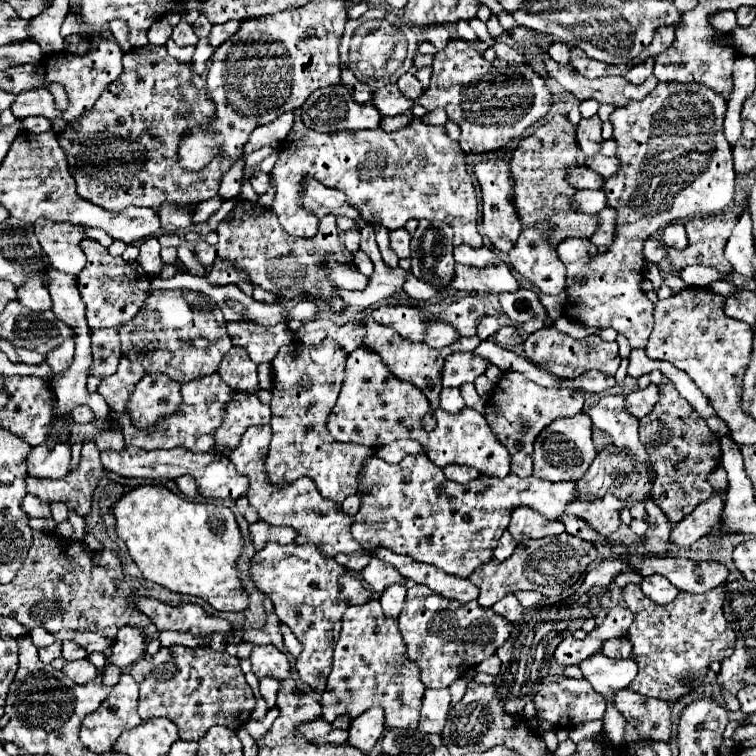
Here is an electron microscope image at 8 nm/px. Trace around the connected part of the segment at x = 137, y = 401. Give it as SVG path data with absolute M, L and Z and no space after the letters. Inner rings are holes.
M161 372L145 374L129 396L127 414L137 430L153 432L159 418L179 412L181 404L181 384Z

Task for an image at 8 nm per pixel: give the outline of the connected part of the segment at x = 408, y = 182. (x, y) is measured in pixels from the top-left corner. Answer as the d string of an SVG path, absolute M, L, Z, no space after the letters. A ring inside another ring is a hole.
M295 116L295 124L279 150L279 160L271 170L277 188L273 212L289 234L309 238L317 234L319 219L298 201L305 174L315 176L329 188L355 192L355 208L371 208L371 226L393 230L409 218L441 220L455 226L455 246L483 246L477 230L477 210L471 210L477 208L477 196L473 180L465 170L465 152L459 148L459 142L447 138L443 126L427 126L413 118L407 128L393 134L381 128L371 132L321 134L307 128Z

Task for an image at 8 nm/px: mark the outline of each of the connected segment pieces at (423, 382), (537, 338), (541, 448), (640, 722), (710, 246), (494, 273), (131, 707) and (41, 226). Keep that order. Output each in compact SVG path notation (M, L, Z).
M369 314L363 318L363 324L365 324L365 330L367 330L365 340L363 340L363 348L373 348L373 352L383 360L383 364L391 370L391 374L397 380L411 382L419 390L423 390L423 394L429 398L433 408L439 406L439 392L441 392L439 372L443 368L443 360L451 352L473 351L477 348L477 344L481 342L479 336L471 336L471 338L457 338L453 344L449 344L445 348L429 348L425 342L407 342L407 340L403 340L395 330L377 324Z
M555 326L551 328L541 328L533 334L529 334L523 342L525 356L537 364L539 368L551 372L557 378L577 378L589 370L599 370L607 376L615 376L619 368L619 352L617 352L617 342L605 342L599 334L591 334L583 340L575 340L569 334L559 332Z
M583 412L571 416L571 418L557 418L547 428L543 428L535 440L533 450L533 476L561 482L561 480L579 480L595 460L597 450L591 442L591 418Z
M623 688L613 694L613 704L625 720L635 724L639 736L651 736L653 740L663 742L671 738L671 712L667 702L641 696L631 688Z
M740 205L733 206L731 212L719 212L701 218L693 218L685 224L687 238L689 238L689 246L685 250L669 250L669 258L675 266L675 270L681 270L685 266L691 264L701 264L701 266L711 266L711 268L719 268L721 272L731 272L731 264L727 262L727 258L723 256L723 248L727 244L727 238L731 236L731 230L737 223L737 218L748 208Z
M489 264L485 268L473 268L473 266L455 266L455 276L449 282L449 288L455 290L467 290L467 292L479 292L479 294L503 294L503 292L515 292L519 290L519 284L515 282L515 276L511 274L509 266Z
M123 672L119 682L113 686L109 698L93 712L89 714L83 724L81 724L81 742L85 748L89 748L91 752L111 752L115 740L121 736L123 730L131 730L137 724L141 724L141 716L137 714L137 700L139 700L139 686L135 684L135 680L131 678L131 674Z
M39 220L35 224L35 236L49 260L49 264L63 272L77 276L83 270L85 256L79 248L79 242L85 238L75 224L67 222L49 222Z

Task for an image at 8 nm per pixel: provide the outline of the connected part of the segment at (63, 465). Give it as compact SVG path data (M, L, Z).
M43 442L27 456L27 472L33 478L65 478L69 474L71 448L63 442Z

